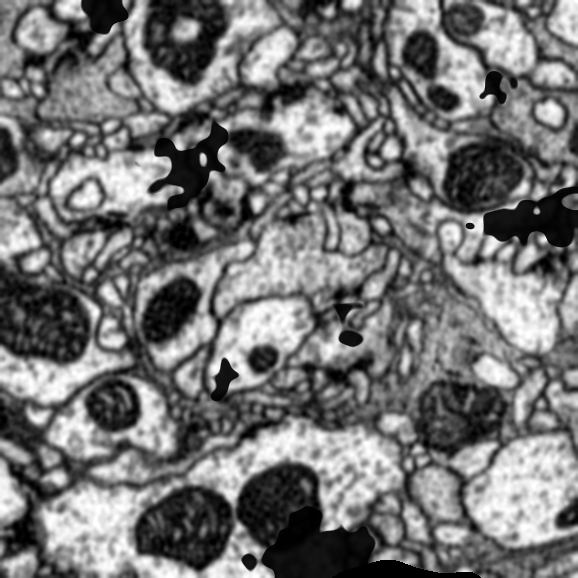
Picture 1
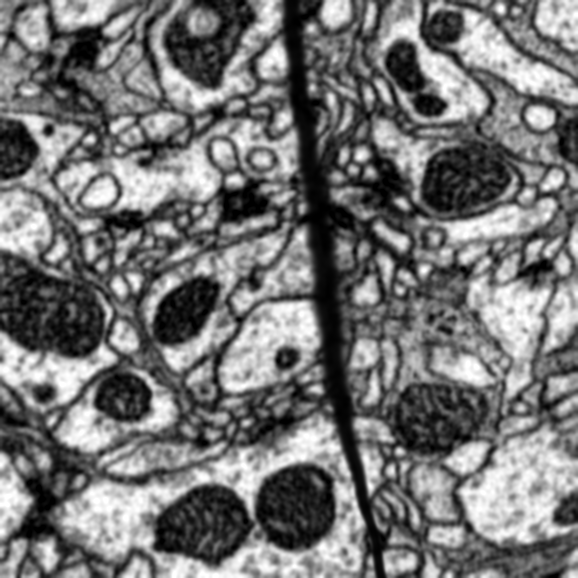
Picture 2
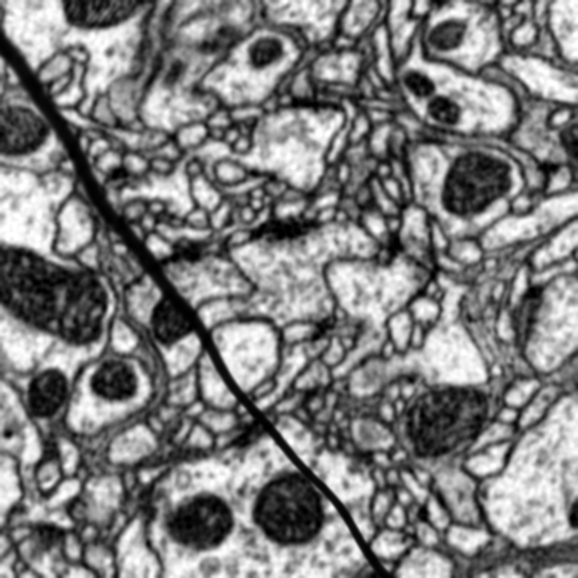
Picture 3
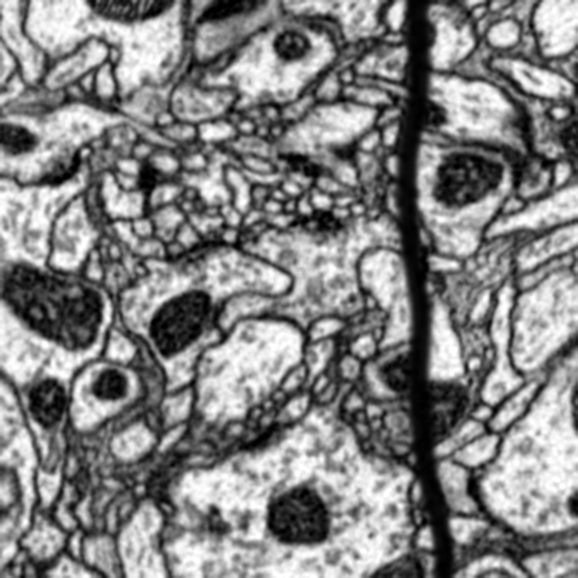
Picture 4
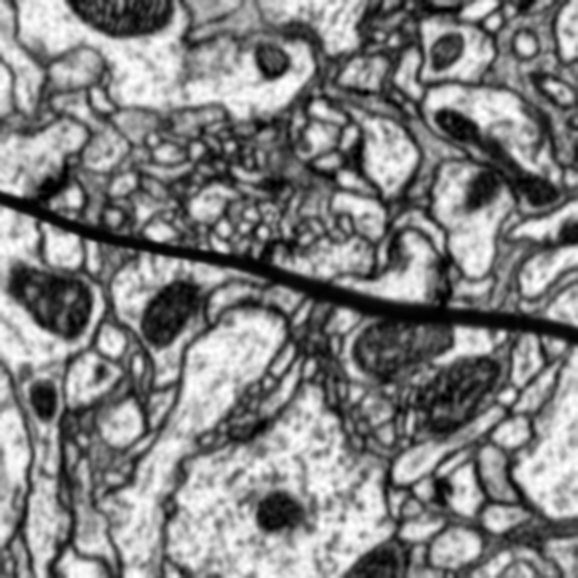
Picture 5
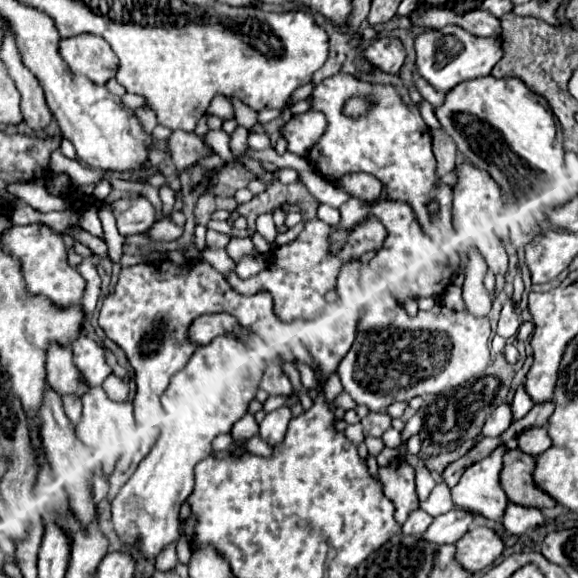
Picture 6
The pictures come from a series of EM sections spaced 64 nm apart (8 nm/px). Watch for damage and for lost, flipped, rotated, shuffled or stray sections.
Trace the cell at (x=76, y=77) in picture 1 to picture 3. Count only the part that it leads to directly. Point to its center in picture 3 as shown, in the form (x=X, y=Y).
(x=102, y=113)

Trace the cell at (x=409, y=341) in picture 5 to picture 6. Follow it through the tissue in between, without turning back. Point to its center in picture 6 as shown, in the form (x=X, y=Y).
(x=396, y=357)

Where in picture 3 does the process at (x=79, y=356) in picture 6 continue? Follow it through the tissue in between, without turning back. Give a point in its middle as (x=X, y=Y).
(x=124, y=339)

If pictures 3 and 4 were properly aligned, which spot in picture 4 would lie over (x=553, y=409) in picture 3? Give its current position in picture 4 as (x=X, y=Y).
(x=537, y=405)

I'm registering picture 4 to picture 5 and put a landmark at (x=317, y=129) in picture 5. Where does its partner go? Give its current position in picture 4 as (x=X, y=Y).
(x=347, y=111)

